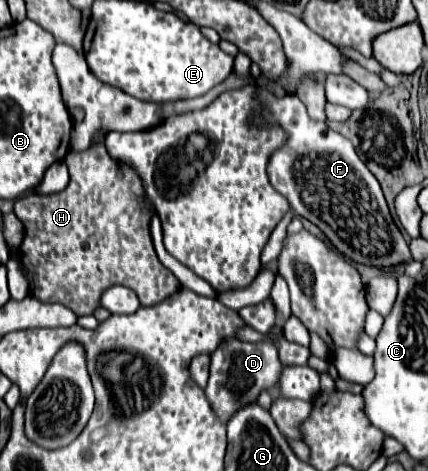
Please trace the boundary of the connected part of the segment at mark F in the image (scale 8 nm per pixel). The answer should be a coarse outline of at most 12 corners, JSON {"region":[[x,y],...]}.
{"region":[[296,95],[268,177],[354,263],[412,261],[352,143]]}

